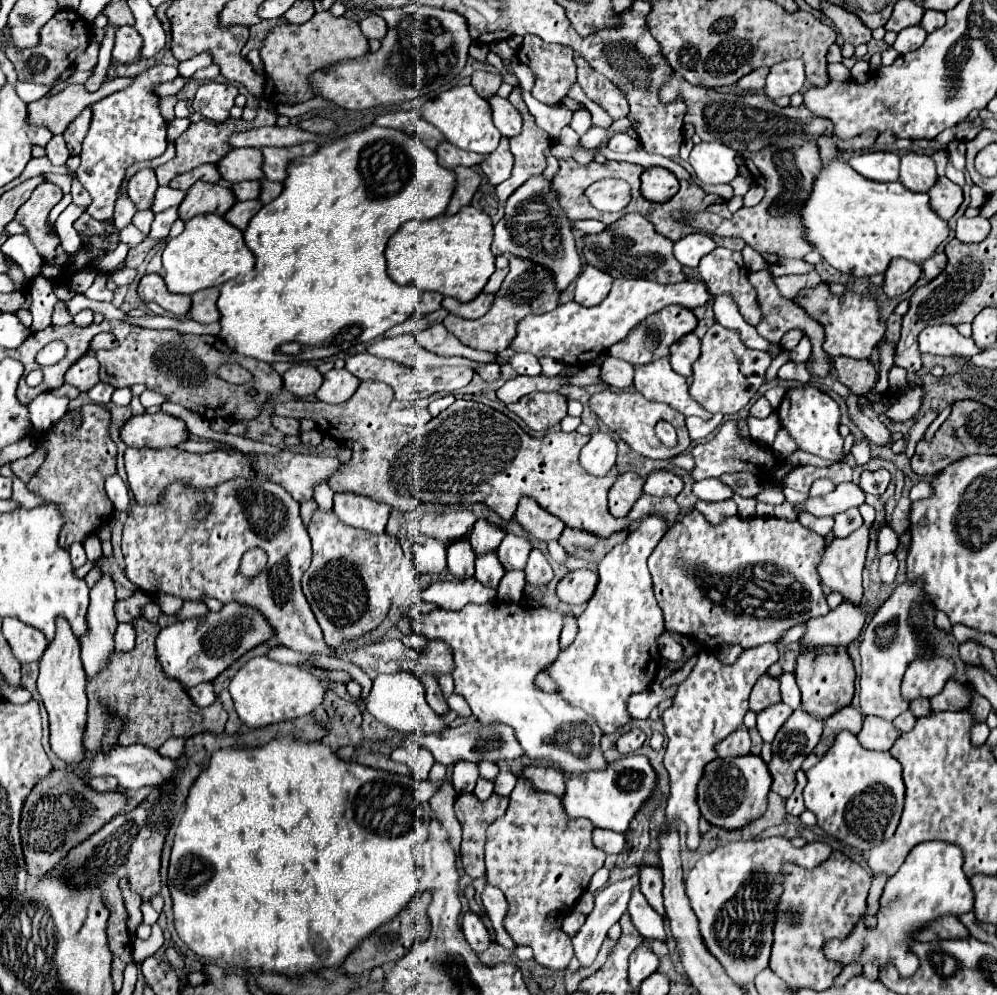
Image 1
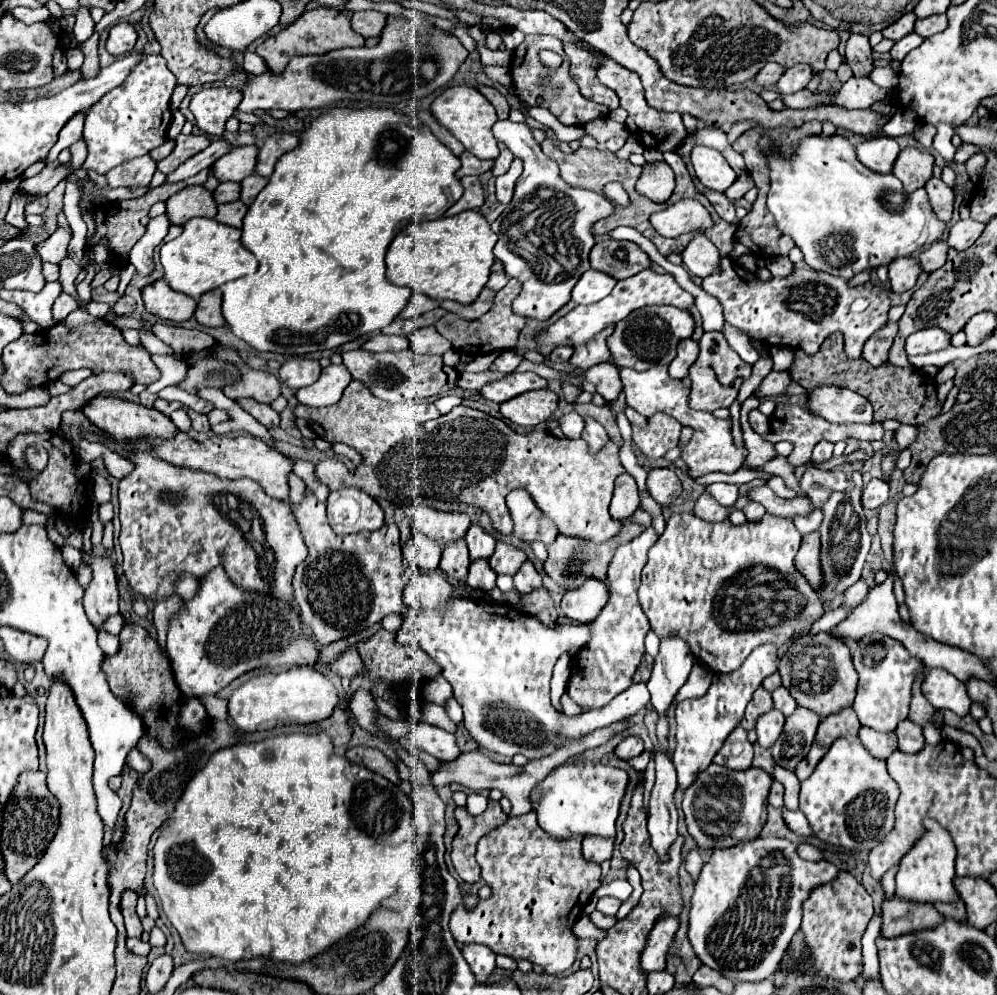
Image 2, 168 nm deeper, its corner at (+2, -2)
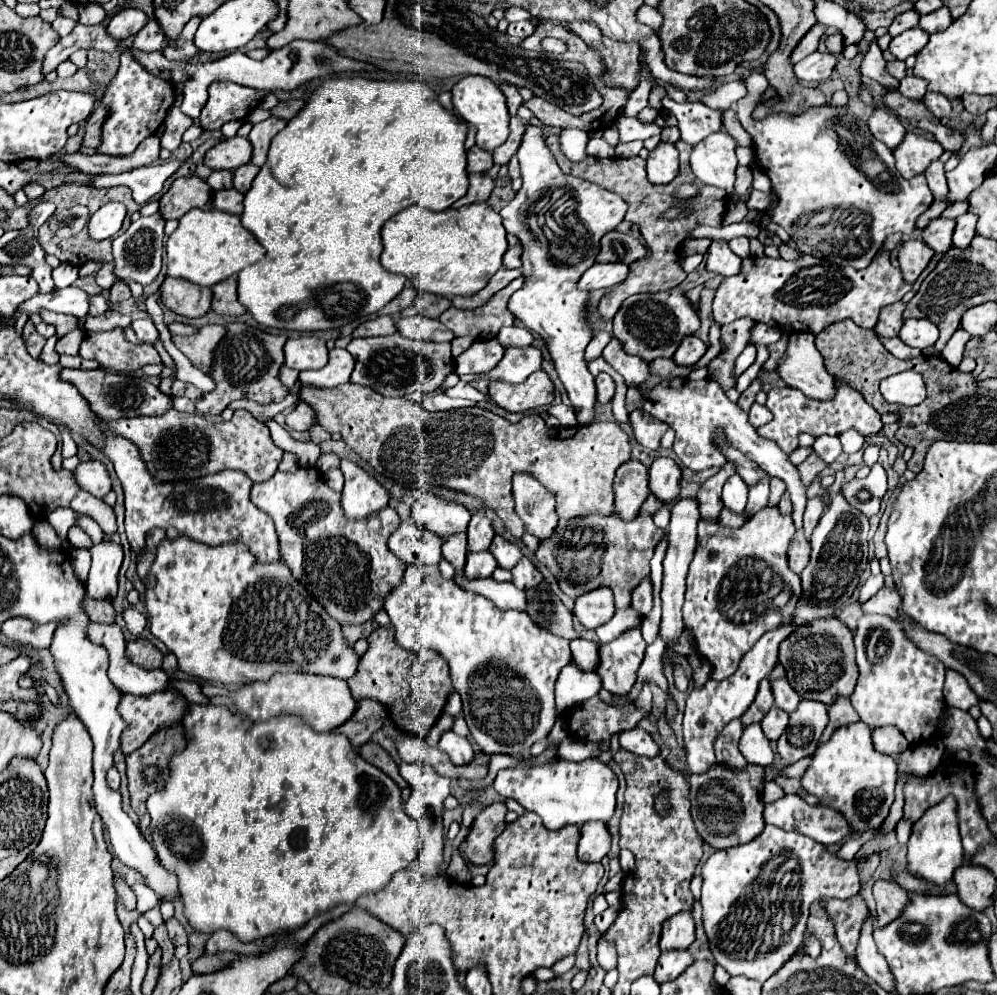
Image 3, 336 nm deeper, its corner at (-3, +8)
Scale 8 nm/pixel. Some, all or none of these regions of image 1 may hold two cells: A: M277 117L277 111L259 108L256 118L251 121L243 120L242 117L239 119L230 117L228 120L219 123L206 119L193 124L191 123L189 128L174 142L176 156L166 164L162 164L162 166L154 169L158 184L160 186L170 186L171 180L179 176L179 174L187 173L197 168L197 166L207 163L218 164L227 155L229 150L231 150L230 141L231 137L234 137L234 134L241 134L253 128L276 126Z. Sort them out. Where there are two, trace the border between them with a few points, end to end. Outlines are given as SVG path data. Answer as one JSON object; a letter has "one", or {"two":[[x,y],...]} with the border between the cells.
{"A":"one"}

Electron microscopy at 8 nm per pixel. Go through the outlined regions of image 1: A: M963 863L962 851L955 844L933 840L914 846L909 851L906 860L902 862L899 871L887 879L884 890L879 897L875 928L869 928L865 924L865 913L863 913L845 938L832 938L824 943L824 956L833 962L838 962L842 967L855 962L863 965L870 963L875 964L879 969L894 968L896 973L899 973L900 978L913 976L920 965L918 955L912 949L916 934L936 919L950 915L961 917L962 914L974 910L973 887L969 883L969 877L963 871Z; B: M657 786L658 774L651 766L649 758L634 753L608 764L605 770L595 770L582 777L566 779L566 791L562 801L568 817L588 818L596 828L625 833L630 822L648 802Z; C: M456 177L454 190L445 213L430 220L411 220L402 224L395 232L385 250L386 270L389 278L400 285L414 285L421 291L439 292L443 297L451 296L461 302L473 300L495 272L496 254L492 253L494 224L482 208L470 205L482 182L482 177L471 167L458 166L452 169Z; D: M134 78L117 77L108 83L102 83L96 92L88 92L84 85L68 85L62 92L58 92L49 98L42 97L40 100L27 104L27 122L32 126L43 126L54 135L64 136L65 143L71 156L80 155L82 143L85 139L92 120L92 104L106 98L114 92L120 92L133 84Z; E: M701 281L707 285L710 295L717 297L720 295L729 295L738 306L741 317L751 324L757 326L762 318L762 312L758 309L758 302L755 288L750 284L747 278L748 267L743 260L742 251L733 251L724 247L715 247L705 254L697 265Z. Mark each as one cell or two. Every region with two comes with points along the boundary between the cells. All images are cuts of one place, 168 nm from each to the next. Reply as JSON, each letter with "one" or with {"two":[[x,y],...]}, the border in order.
{"A":"one","B":"one","C":{"two":[[469,205],[461,207],[451,215],[443,213]]},"D":{"two":[[91,105],[88,105],[62,134]]},"E":"one"}

